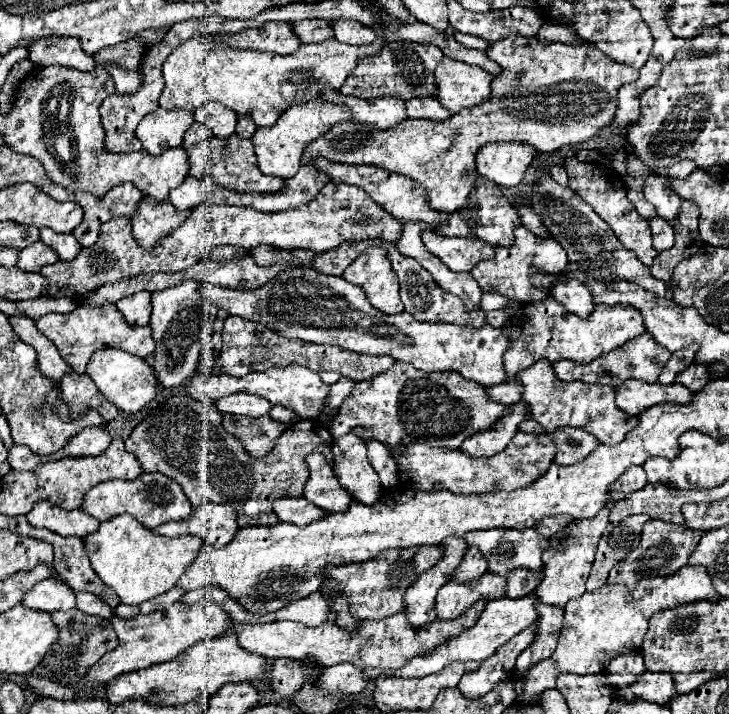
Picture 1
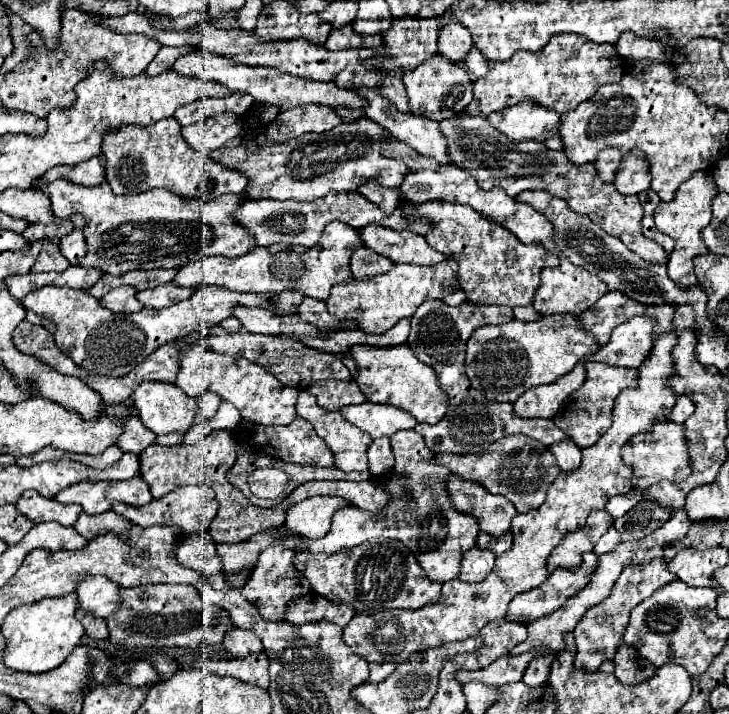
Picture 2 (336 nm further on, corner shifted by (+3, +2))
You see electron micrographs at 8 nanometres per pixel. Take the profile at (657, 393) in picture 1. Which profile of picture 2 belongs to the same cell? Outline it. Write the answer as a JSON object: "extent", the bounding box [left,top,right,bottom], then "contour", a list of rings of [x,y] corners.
{"extent":[554,362,638,446],"contour":[[[584,362],[586,368],[586,380],[584,384],[570,394],[570,398],[564,400],[564,404],[560,406],[554,422],[560,430],[568,432],[572,436],[572,440],[580,446],[592,446],[596,444],[596,440],[612,426],[612,408],[614,408],[614,400],[616,396],[624,390],[624,388],[636,388],[638,386],[638,370],[634,368],[622,368],[622,366],[608,366],[602,362]]]}

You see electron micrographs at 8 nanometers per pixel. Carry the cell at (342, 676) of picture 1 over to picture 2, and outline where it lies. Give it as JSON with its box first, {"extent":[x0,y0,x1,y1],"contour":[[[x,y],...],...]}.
{"extent":[370,662,396,682],"contour":[[[372,662],[370,664],[370,682],[382,682],[394,668],[396,668],[394,662],[382,662],[382,664]]]}

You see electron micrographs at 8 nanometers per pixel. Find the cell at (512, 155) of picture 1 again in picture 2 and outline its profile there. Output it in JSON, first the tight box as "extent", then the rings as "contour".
{"extent":[488,100,560,140],"contour":[[[524,100],[512,108],[494,112],[488,120],[512,140],[532,140],[552,132],[558,126],[560,116],[532,100]]]}

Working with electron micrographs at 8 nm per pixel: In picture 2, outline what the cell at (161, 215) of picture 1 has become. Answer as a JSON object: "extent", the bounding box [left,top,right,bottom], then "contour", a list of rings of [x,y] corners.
{"extent":[102,118,248,198],"contour":[[[164,118],[152,126],[124,124],[122,128],[110,130],[102,144],[102,154],[106,156],[106,180],[118,196],[166,188],[184,198],[208,198],[244,194],[248,186],[248,178],[242,172],[230,170],[190,148],[180,136],[180,124],[174,118]]]}

